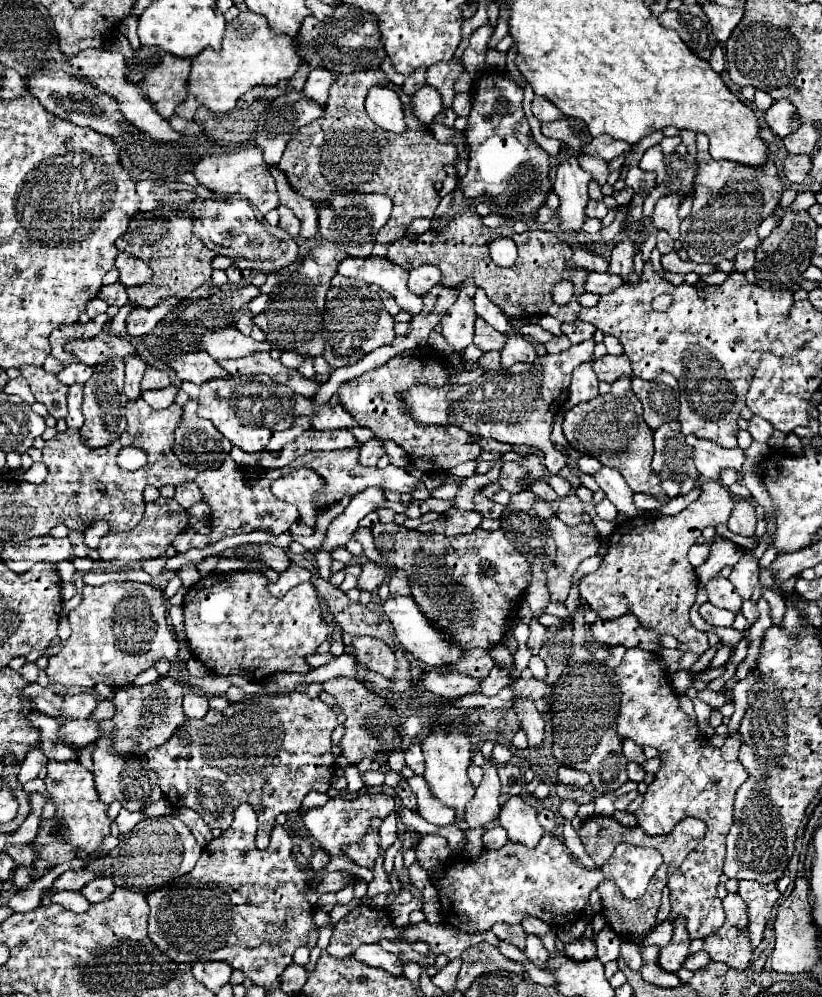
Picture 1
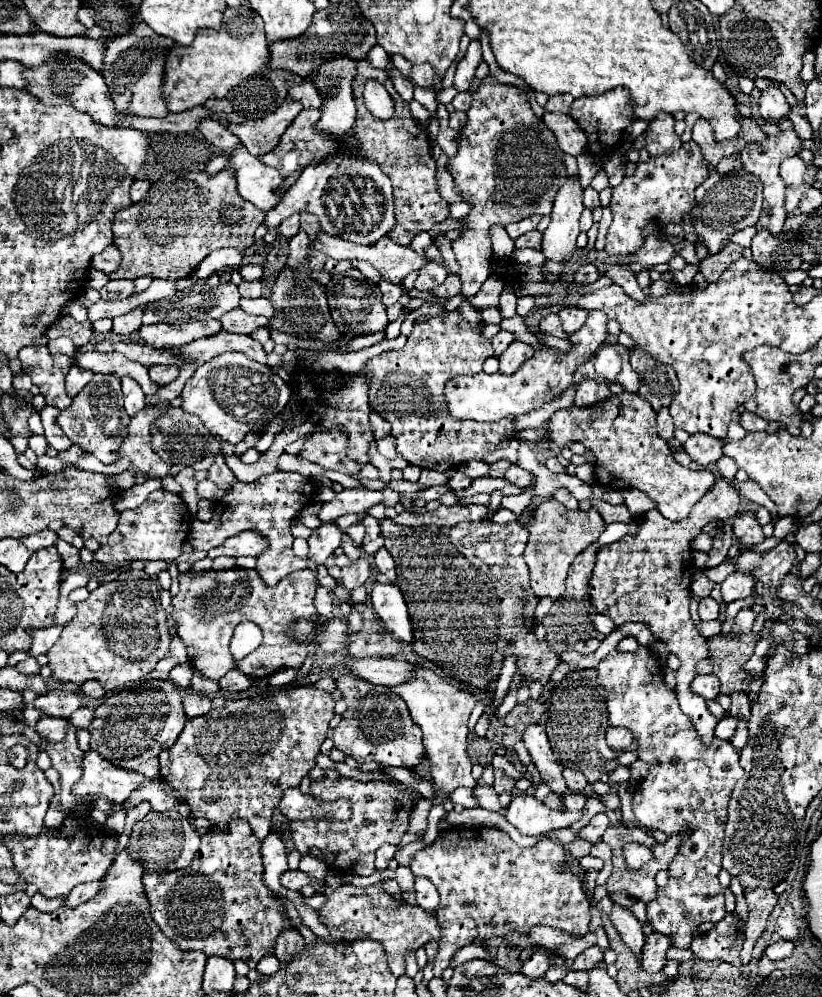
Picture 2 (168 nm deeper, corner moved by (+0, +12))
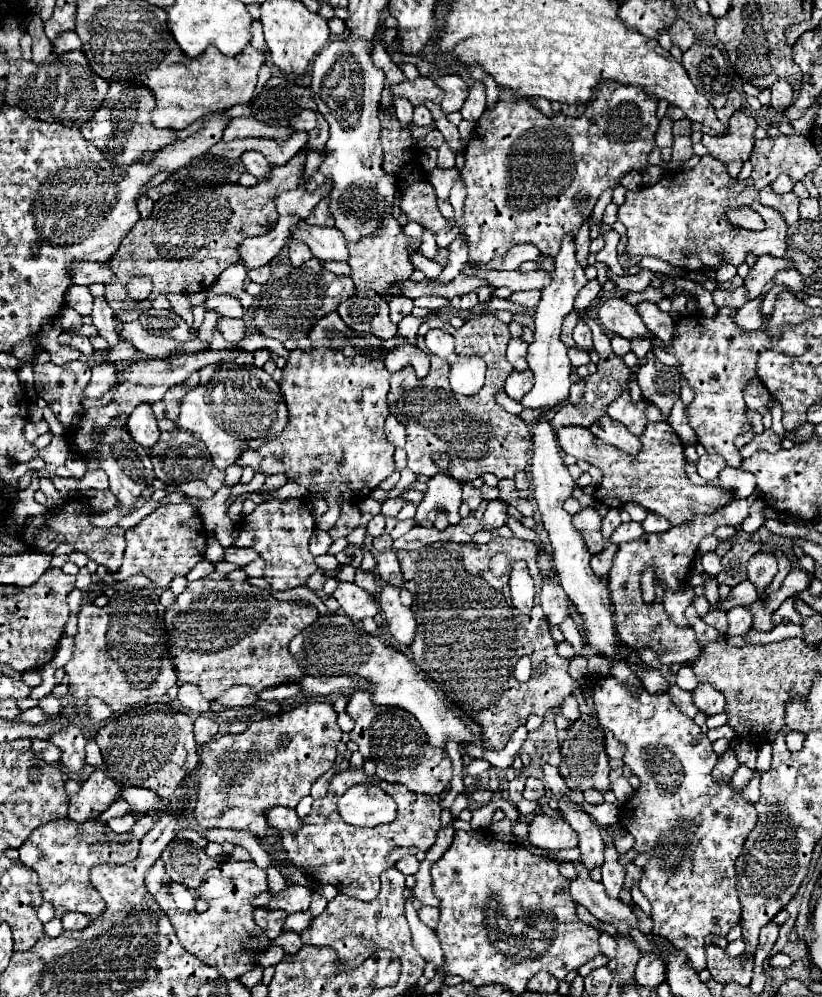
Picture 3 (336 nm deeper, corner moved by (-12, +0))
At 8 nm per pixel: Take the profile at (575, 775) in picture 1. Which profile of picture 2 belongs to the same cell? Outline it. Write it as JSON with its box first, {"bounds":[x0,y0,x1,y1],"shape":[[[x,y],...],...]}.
{"bounds":[563,767,587,791],"shape":[[[565,767],[563,769],[563,777],[567,781],[567,787],[573,789],[573,791],[581,791],[581,789],[587,787],[587,779],[585,779],[585,775],[581,771],[573,771],[573,769]]]}

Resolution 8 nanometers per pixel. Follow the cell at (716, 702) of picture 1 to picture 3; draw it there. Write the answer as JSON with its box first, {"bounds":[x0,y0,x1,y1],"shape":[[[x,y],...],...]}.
{"bounds":[693,683,725,715],"shape":[[[699,683],[699,687],[693,691],[693,703],[705,715],[723,713],[723,709],[725,709],[723,695],[719,691],[715,691],[715,687],[711,687],[709,683]]]}

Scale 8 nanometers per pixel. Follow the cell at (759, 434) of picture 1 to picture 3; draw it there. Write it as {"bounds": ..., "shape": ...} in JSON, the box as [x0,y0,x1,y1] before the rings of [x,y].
{"bounds":[741,429,781,457],"shape":[[[765,429],[751,443],[747,443],[745,447],[741,447],[741,455],[743,457],[751,457],[759,449],[767,451],[767,453],[777,453],[781,449],[781,437],[773,429]]]}

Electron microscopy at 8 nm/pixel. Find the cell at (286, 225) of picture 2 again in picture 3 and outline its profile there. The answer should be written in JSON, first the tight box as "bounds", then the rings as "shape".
{"bounds":[289,243,313,267],"shape":[[[289,243],[289,259],[291,259],[291,263],[293,263],[293,267],[297,267],[297,265],[303,265],[305,261],[309,261],[313,257],[313,253],[311,253],[311,249],[309,247],[303,247],[301,243]]]}

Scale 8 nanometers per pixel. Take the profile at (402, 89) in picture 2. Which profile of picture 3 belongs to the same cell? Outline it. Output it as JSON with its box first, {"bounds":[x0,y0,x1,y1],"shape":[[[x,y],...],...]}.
{"bounds":[413,107,433,127],"shape":[[[415,107],[415,115],[413,115],[413,123],[421,125],[421,127],[429,127],[433,123],[433,117],[429,113],[427,107]]]}

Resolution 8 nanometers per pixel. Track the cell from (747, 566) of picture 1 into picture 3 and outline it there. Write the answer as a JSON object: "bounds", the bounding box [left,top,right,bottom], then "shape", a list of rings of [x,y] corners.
{"bounds":[725,607,753,637],"shape":[[[733,607],[731,611],[727,611],[727,617],[729,617],[729,629],[727,629],[725,637],[739,637],[751,629],[753,615],[751,615],[749,607]]]}

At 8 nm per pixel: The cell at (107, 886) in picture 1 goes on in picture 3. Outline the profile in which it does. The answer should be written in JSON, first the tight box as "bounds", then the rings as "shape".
{"bounds":[61,913,89,931],"shape":[[[75,913],[65,915],[61,921],[63,921],[65,931],[81,931],[81,929],[85,929],[89,925],[87,919],[83,919],[83,915],[75,915]]]}

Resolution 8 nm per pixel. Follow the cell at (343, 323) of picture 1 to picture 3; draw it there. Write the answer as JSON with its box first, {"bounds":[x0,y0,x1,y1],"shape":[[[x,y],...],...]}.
{"bounds":[337,293,397,339],"shape":[[[377,293],[373,297],[355,295],[355,299],[347,299],[337,313],[353,331],[373,333],[379,339],[391,339],[397,333],[397,325],[389,319],[389,305]]]}

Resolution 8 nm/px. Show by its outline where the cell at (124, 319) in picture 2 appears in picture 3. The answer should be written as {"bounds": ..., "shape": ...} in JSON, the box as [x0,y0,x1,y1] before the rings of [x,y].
{"bounds":[105,343,137,363],"shape":[[[117,343],[113,349],[109,349],[107,351],[107,355],[105,355],[105,361],[107,363],[115,363],[115,361],[129,361],[129,359],[133,359],[133,355],[135,355],[137,351],[129,345],[129,343]]]}

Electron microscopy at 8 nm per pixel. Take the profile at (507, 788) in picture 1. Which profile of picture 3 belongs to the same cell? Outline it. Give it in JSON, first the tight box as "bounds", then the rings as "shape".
{"bounds":[509,773,525,803],"shape":[[[519,773],[511,783],[509,783],[509,799],[513,801],[513,803],[519,803],[521,799],[523,799],[523,789],[525,789],[525,773]]]}

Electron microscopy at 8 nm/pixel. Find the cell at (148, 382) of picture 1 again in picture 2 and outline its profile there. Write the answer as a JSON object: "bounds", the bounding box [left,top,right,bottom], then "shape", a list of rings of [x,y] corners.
{"bounds":[149,365,179,385],"shape":[[[153,365],[153,367],[149,367],[151,379],[155,379],[155,383],[161,383],[161,385],[177,379],[177,373],[179,373],[179,367],[175,367],[175,365]]]}

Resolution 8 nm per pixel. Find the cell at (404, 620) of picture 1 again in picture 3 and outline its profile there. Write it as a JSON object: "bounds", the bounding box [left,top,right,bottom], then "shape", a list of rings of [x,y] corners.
{"bounds":[379,585,415,645],"shape":[[[385,585],[383,591],[379,593],[379,607],[391,635],[401,645],[409,645],[411,639],[415,637],[415,619],[413,619],[413,611],[399,601],[399,587]]]}

